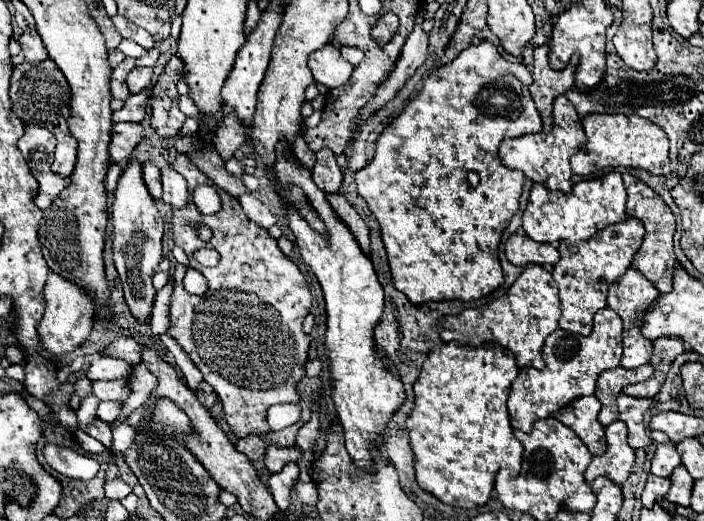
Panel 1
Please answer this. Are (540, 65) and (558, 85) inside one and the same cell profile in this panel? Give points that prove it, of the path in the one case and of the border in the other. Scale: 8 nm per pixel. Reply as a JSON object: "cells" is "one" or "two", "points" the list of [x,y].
{"cells":"one","points":[[537,73],[547,81]]}

